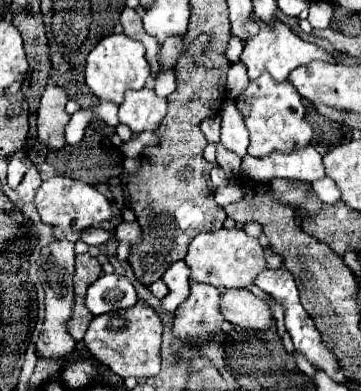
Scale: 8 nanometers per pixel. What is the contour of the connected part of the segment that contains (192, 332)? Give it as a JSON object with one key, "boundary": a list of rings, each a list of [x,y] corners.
{"boundary":[[[191,285],[189,297],[173,313],[173,335],[203,343],[217,333],[233,333],[233,325],[221,313],[221,291],[213,285]]]}

